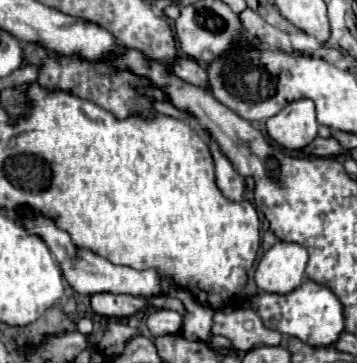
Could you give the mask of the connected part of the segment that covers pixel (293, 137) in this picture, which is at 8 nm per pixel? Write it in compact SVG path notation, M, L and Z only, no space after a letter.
M296 100L266 120L268 136L288 150L302 150L318 136L312 100Z

